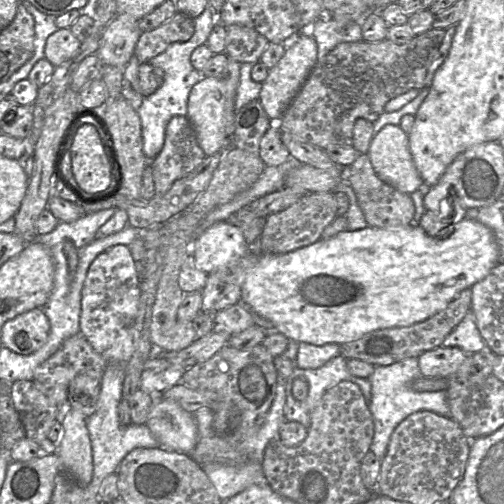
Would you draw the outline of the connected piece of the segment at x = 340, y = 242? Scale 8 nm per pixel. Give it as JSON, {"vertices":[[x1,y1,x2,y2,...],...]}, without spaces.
{"vertices":[[466,218,461,219,461,221,455,225,453,233,443,239,429,236,418,224,410,224,397,228,375,228,367,226,357,231,346,230,340,232,331,238,320,239,311,245,285,254,264,254,257,249,251,249,239,226,229,221,219,221,207,228,193,241,191,253,194,258,195,267,207,274,219,269,226,269,241,264,244,267,244,278,241,286,241,302,239,303,243,303,251,312,269,320,273,324,276,332,282,333,290,341,309,343,316,346,322,346,328,343,341,345,376,330,410,326,424,321,445,309,462,290,471,288,475,283,483,280,490,271,500,263,499,246,493,232,475,219]]}

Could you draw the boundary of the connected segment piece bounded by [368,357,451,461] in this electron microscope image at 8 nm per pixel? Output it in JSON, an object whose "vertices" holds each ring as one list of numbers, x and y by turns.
{"vertices":[[411,357,388,366,375,366,372,375,368,378,372,393,369,408,374,422,374,436,370,451,381,461,387,453,393,431,409,415,419,411,431,411,451,418,445,390,417,392,412,389,413,382,420,377,424,376,420,372,418,358]]}

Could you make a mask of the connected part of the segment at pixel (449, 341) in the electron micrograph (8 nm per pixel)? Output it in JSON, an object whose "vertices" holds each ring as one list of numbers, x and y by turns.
{"vertices":[[469,310,463,320,443,340,443,347,458,347,467,354,478,353,486,348,478,327,475,314]]}

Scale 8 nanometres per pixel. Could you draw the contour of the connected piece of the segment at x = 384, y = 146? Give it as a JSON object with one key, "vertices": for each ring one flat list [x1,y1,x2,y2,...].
{"vertices":[[385,125,373,137,367,155,380,179,400,192,411,194,425,189,413,162,408,134,399,125]]}

